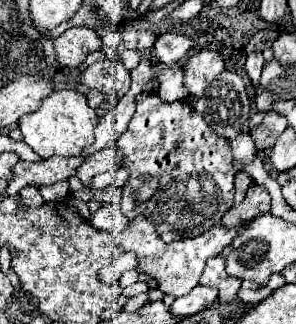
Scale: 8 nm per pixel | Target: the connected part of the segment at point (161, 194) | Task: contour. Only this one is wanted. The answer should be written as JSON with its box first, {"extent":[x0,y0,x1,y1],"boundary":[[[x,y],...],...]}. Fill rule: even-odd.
{"extent":[116,91,234,243],"boundary":[[[156,91],[140,93],[136,113],[116,143],[122,149],[124,165],[130,169],[130,179],[123,186],[121,212],[129,221],[134,220],[133,215],[146,216],[164,243],[206,233],[232,207],[234,157],[230,141],[216,135],[188,103],[162,101]],[[145,175],[158,179],[158,189],[149,201],[136,203],[132,193]]]}

